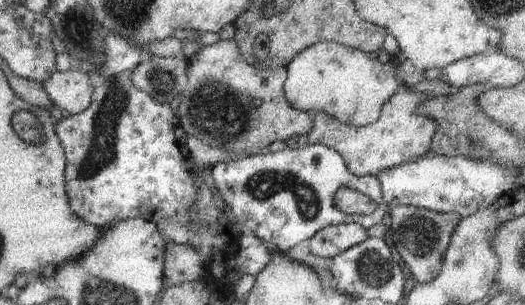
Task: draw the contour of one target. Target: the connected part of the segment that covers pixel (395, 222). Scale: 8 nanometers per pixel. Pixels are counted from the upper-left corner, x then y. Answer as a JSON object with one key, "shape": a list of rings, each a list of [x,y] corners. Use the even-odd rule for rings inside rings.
{"shape":[[[414,206],[389,207],[388,212],[392,219],[390,233],[392,233],[393,242],[396,245],[396,251],[400,253],[400,257],[409,267],[412,275],[420,284],[436,279],[442,271],[444,254],[450,247],[452,234],[462,216],[454,212],[435,212]]]}

